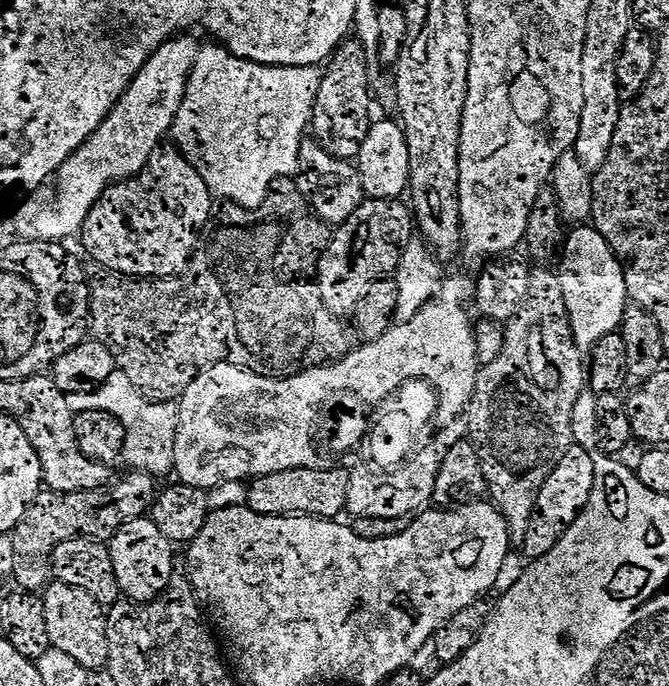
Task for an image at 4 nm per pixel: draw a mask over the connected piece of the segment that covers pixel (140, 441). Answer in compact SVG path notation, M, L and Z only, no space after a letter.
M119 368L113 369L108 375L102 387L87 395L87 405L95 410L108 412L116 417L122 424L124 431L123 453L126 460L135 471L149 474L175 473L178 464L177 438L180 433L180 425L183 421L184 407L177 402L151 402L141 390L136 388L135 383L130 381L130 376Z

